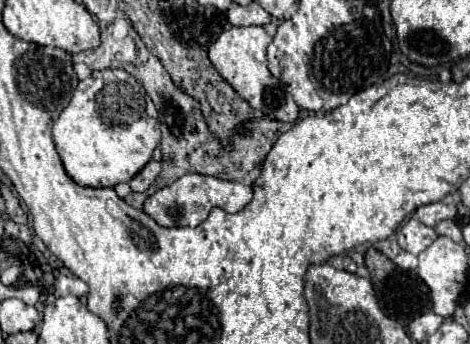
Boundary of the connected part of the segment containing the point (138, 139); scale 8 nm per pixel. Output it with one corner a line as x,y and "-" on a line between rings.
120,69
92,71
88,79
78,83
70,103
58,115
52,127
54,145
68,177
84,187
114,187
116,183
130,181
152,159
152,151
160,143
160,127
156,115
158,111
152,99
130,73

